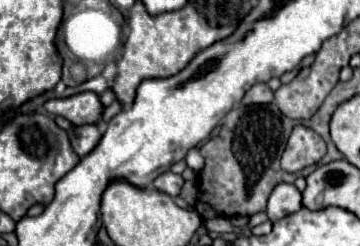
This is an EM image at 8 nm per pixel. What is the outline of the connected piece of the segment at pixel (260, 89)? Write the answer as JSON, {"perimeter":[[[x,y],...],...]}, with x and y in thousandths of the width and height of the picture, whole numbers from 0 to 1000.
{"perimeter":[[[722,333],[722,341],[706,341],[706,350],[678,382],[672,423],[744,423],[744,415],[756,415],[756,398],[761,398],[761,382],[756,382],[756,366],[744,358],[744,341]]]}

